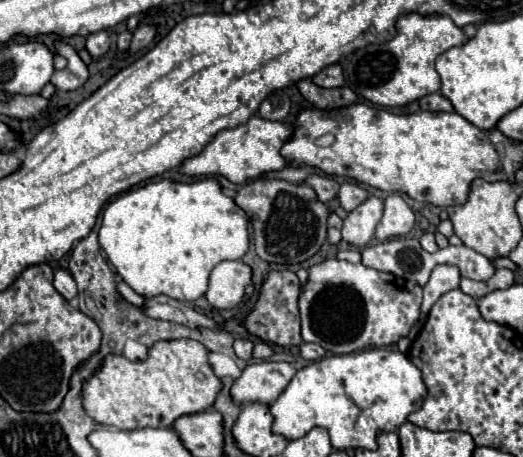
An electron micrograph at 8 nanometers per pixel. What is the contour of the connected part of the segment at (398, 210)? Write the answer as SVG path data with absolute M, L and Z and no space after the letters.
M391 194L385 200L385 214L377 224L375 236L387 240L393 236L405 236L415 224L415 214L399 194Z

